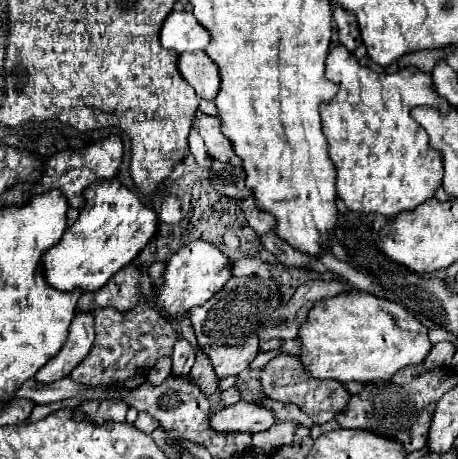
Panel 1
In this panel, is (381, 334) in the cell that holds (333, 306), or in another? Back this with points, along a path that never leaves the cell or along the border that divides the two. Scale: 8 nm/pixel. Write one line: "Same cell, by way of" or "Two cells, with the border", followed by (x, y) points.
Same cell, by way of (352, 333)

